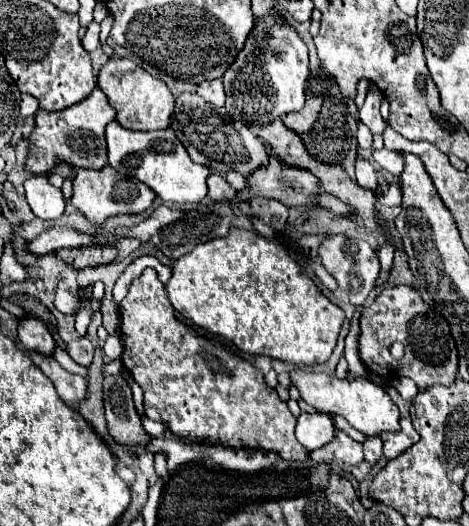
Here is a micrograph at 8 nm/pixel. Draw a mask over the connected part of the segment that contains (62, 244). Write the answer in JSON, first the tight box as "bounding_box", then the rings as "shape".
{"bounding_box":[29,226,95,254],"shape":[[[53,226],[49,230],[45,230],[37,240],[29,242],[29,250],[33,254],[51,254],[59,248],[77,248],[77,246],[91,246],[95,240],[87,234],[81,234],[81,232],[75,232],[73,228],[69,226]]]}

